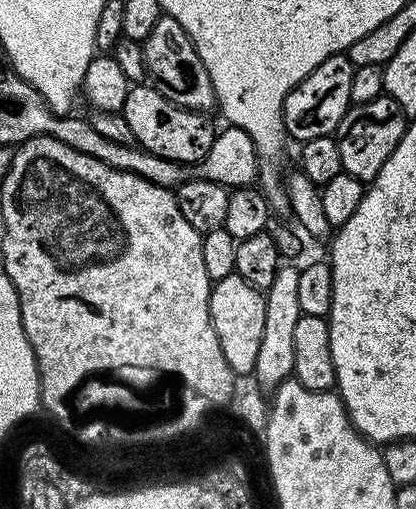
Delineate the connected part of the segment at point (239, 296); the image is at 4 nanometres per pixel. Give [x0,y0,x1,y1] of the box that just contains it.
[209,274,265,377]

